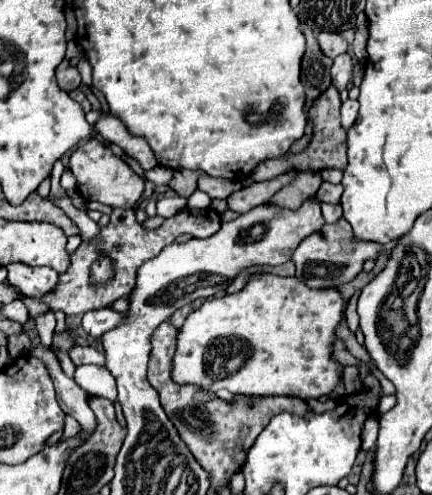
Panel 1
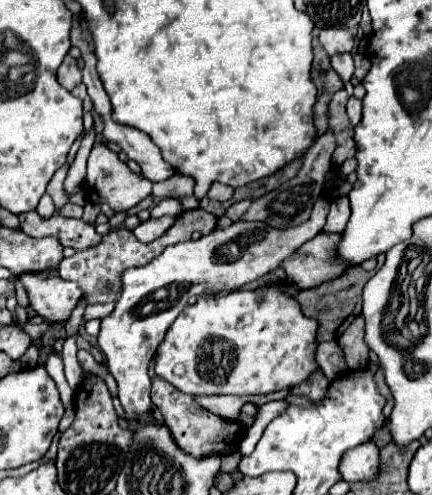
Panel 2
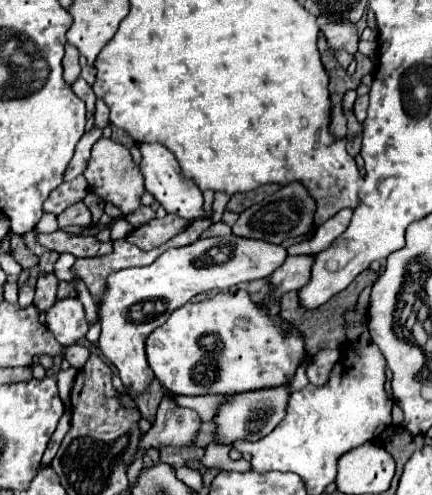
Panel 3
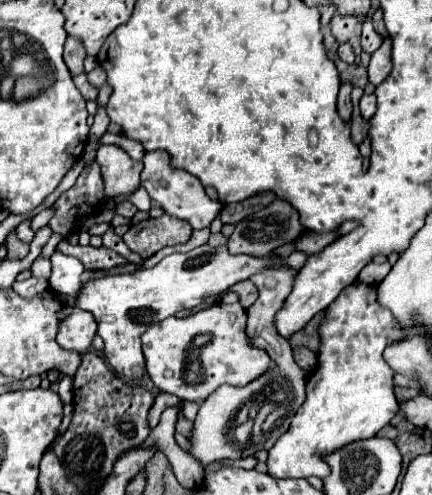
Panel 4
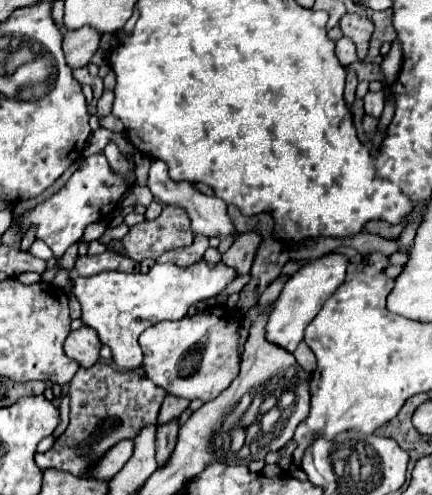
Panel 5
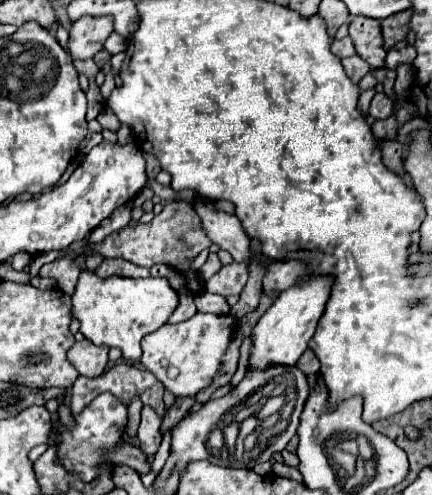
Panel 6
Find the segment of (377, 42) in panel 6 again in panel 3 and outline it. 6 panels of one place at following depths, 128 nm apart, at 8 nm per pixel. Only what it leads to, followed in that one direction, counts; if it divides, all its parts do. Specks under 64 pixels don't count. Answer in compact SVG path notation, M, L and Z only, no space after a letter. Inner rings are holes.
M326 22L322 26L322 32L324 32L328 44L334 50L348 50L350 54L358 52L360 36L358 36L354 24L348 24L348 22Z

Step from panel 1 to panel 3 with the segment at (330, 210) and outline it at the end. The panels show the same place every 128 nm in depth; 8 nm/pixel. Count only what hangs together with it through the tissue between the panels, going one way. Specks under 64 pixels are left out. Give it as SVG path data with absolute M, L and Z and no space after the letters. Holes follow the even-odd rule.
M350 208L340 210L336 216L332 216L322 226L316 228L316 234L312 236L312 240L302 242L302 244L292 244L288 248L288 254L290 256L298 256L298 254L318 254L320 250L326 248L326 244L330 244L332 240L336 240L348 228L350 218L352 218L352 210Z

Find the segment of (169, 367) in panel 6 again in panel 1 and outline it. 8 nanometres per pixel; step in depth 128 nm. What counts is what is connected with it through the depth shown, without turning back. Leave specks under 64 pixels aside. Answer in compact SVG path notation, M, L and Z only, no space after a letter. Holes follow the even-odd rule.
M272 274L254 276L240 292L228 294L224 298L206 300L200 308L196 308L188 314L184 324L178 328L178 336L176 336L176 352L174 352L174 360L172 360L172 372L170 372L172 380L180 382L180 384L194 384L208 392L218 392L224 388L224 390L230 390L232 394L244 394L244 396L296 396L302 400L326 396L336 388L338 378L340 378L340 366L332 360L332 342L336 338L334 330L342 320L342 310L344 310L344 300L338 290L332 290L332 288L312 290L298 278L282 278L282 276L272 276Z

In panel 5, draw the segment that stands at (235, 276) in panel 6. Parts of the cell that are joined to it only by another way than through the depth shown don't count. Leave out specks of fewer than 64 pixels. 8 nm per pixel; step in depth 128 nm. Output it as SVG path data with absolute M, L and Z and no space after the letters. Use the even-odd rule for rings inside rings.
M256 232L240 234L240 236L234 240L234 244L230 246L230 250L222 256L222 262L224 262L226 266L234 268L234 270L236 270L236 276L248 274L260 242L262 242L262 240L260 240L260 236L258 236Z

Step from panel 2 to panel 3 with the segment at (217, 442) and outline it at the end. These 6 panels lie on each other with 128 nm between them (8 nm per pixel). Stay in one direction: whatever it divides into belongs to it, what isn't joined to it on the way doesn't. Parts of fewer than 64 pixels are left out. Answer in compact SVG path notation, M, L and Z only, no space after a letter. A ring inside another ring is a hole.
M164 396L158 406L154 426L142 436L140 446L128 464L132 464L142 450L150 450L150 448L160 450L162 446L192 444L198 434L200 424L202 424L202 420L194 410L180 408L180 406L176 406L172 396Z

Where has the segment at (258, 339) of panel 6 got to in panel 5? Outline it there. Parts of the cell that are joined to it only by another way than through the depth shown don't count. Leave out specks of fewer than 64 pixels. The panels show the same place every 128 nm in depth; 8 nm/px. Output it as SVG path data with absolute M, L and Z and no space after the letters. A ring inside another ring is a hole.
M330 254L322 256L318 260L312 260L304 268L300 268L282 288L278 300L272 304L268 322L266 322L266 340L294 352L296 346L304 340L304 330L306 326L314 320L314 316L320 312L324 302L336 292L336 288L344 282L346 278L346 268L348 268L348 258L342 254Z

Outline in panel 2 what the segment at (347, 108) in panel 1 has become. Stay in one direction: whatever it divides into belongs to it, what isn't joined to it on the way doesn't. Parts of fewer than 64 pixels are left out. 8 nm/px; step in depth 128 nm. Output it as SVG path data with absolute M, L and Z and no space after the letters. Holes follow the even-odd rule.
M354 96L348 100L348 116L350 116L352 126L356 126L360 122L360 118L362 118L362 100L358 100Z

